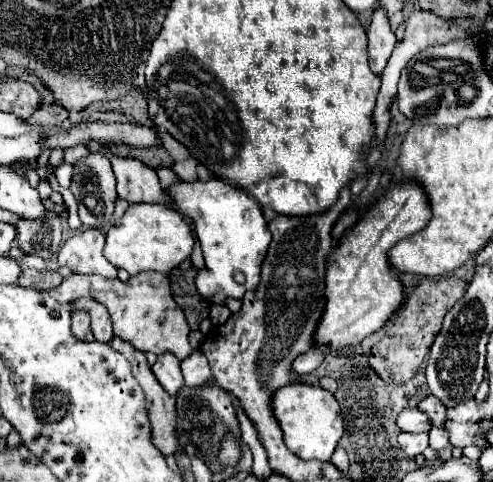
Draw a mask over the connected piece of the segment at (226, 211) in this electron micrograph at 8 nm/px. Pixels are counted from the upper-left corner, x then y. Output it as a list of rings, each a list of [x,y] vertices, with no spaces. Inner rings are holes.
[[[221,179],[193,183],[177,181],[177,185],[163,189],[163,193],[169,195],[177,211],[189,217],[195,225],[195,233],[205,257],[205,271],[197,273],[195,277],[197,291],[211,303],[225,303],[227,297],[241,299],[243,293],[257,289],[261,261],[265,259],[265,249],[271,241],[259,203],[243,189],[233,187]],[[237,269],[245,273],[245,283],[235,283],[233,273]]]

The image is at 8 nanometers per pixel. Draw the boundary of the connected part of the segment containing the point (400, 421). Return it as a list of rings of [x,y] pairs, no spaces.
[[[417,407],[411,409],[403,409],[397,417],[397,427],[401,431],[411,431],[411,433],[421,433],[421,431],[429,431],[429,419],[425,417],[425,413],[421,413]]]

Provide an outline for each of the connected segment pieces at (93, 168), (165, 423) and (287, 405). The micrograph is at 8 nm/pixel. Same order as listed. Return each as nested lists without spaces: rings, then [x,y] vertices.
[[[89,153],[85,159],[81,159],[75,165],[71,191],[73,191],[75,199],[79,201],[81,223],[87,229],[107,229],[109,219],[113,215],[113,205],[115,205],[115,199],[117,199],[117,191],[115,191],[115,175],[113,175],[111,163],[103,153]]]
[[[115,337],[111,341],[111,347],[115,347],[133,367],[133,375],[137,377],[149,405],[149,419],[153,425],[153,445],[167,457],[179,451],[177,447],[177,435],[179,435],[179,423],[177,423],[177,411],[175,411],[175,399],[165,393],[157,385],[157,379],[151,373],[151,365],[147,363],[143,353],[137,353],[133,345],[121,341]]]
[[[307,383],[281,387],[273,399],[273,413],[283,429],[285,445],[301,459],[329,461],[339,439],[343,437],[343,417],[333,393]]]

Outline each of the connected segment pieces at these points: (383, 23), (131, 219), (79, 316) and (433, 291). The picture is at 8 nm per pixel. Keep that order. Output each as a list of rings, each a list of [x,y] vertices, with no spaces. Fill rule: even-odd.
[[[377,9],[373,13],[373,21],[367,31],[367,37],[369,37],[369,67],[375,75],[381,75],[397,43],[385,11]]]
[[[135,203],[129,205],[119,225],[109,227],[103,253],[117,269],[125,269],[129,275],[145,271],[171,273],[179,263],[191,257],[193,247],[195,239],[191,227],[175,209],[161,203]]]
[[[73,309],[71,311],[71,331],[77,339],[83,339],[83,341],[91,341],[93,339],[93,333],[91,333],[91,317],[89,317],[89,311],[85,309]]]
[[[425,277],[415,287],[409,301],[399,309],[399,313],[393,315],[389,327],[385,327],[383,337],[371,347],[369,363],[379,373],[379,377],[385,381],[405,383],[419,371],[421,361],[429,353],[429,345],[433,345],[437,329],[441,329],[445,313],[455,305],[455,301],[463,297],[465,285],[467,283],[457,277]]]

